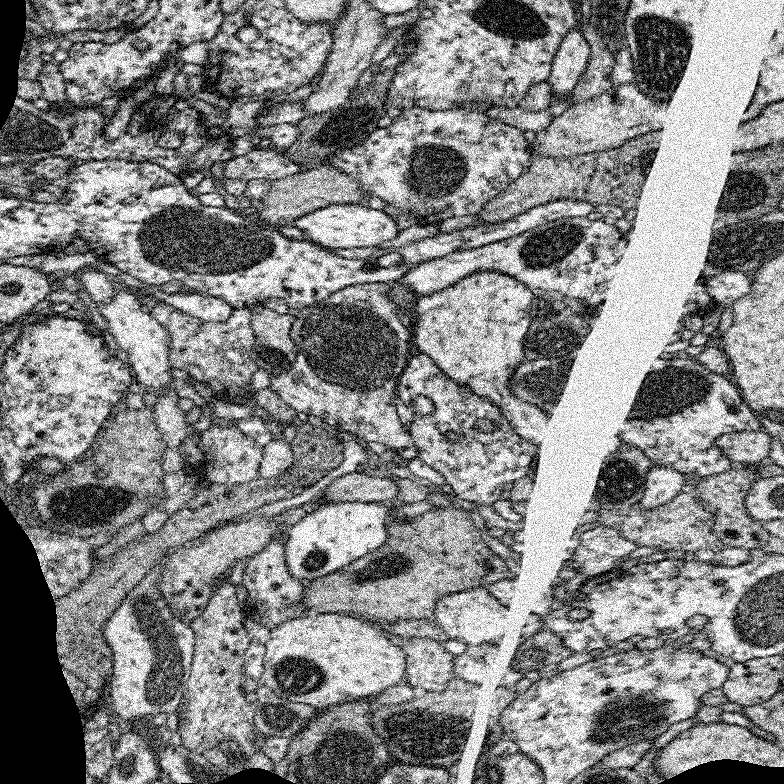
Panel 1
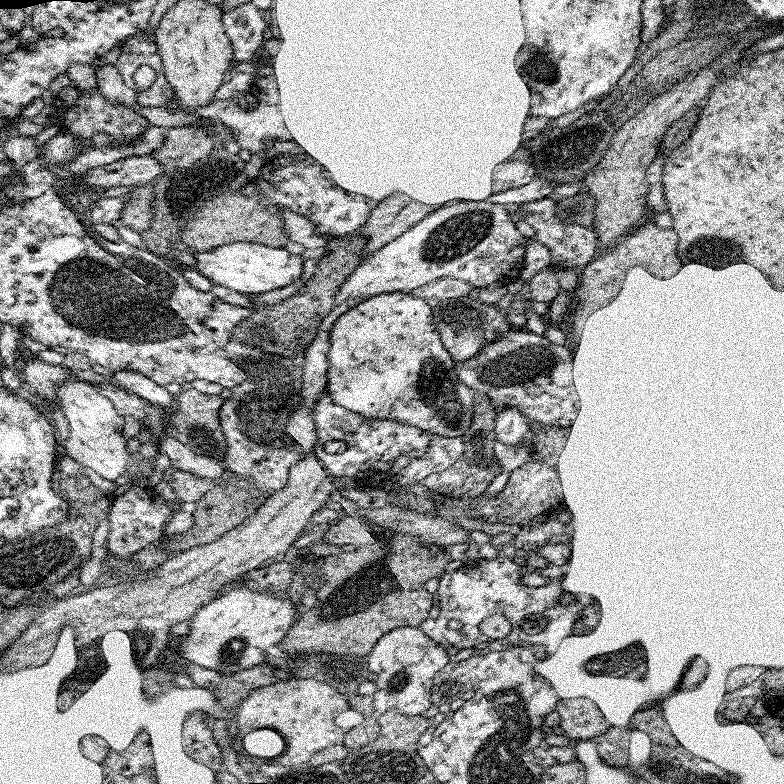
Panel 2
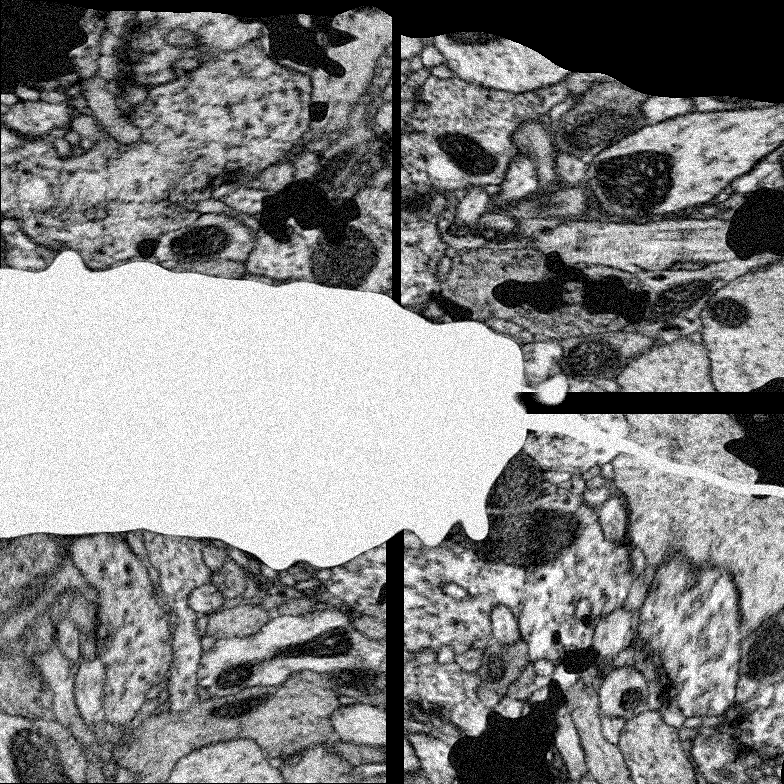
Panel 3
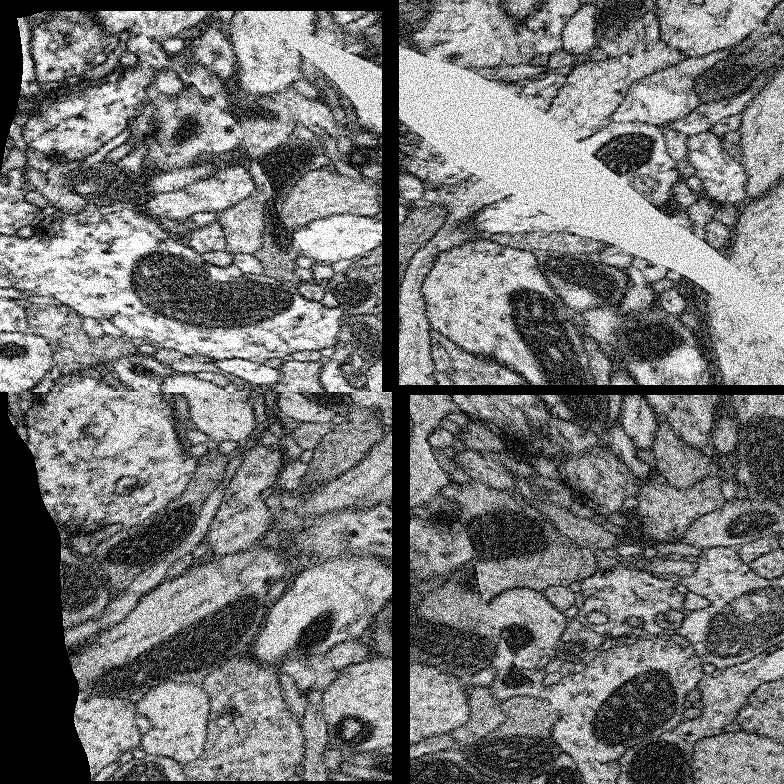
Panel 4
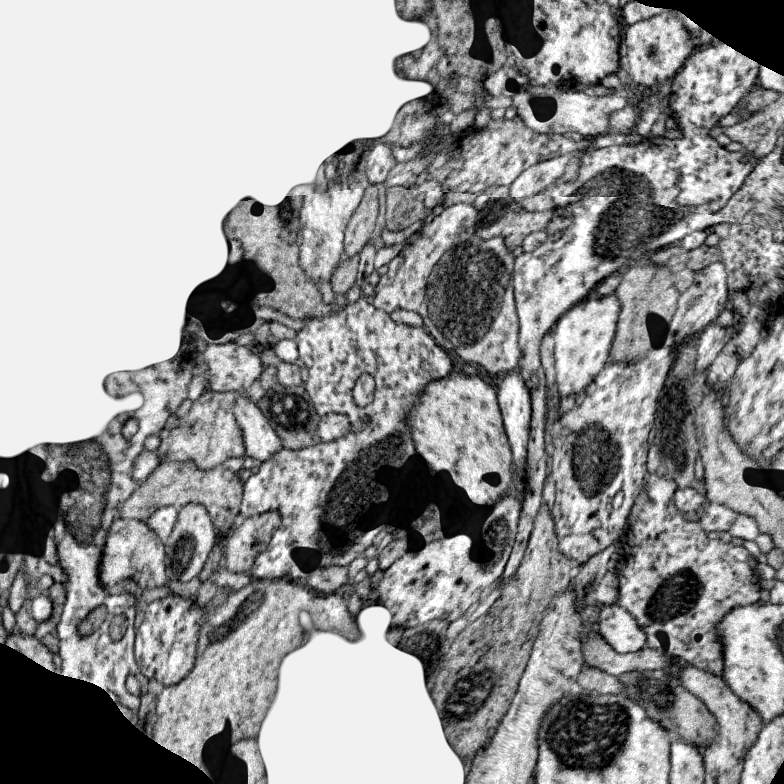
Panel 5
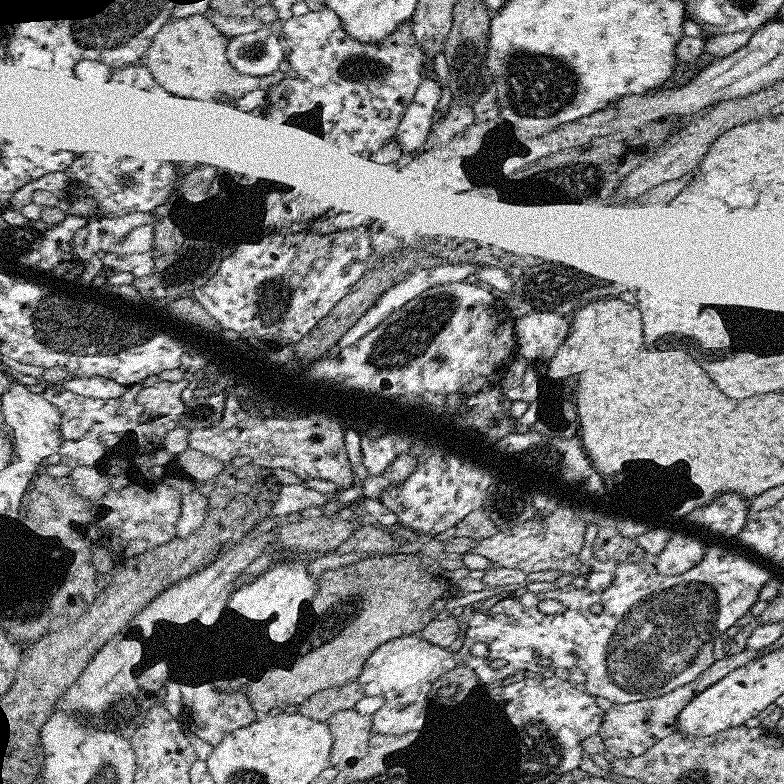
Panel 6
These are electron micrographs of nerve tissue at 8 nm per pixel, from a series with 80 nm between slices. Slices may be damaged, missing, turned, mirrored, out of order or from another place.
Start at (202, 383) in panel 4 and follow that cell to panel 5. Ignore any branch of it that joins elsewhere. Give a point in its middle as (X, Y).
(576, 111)

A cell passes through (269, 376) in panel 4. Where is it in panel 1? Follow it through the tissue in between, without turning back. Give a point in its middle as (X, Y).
(205, 307)

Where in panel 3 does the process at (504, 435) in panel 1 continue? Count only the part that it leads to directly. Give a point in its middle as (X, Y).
(547, 560)

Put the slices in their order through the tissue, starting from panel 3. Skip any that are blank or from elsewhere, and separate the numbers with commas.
3, 5, 1, 6, 2, 4

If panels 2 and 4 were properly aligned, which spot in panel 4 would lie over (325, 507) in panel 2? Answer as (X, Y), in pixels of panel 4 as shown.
(434, 423)

